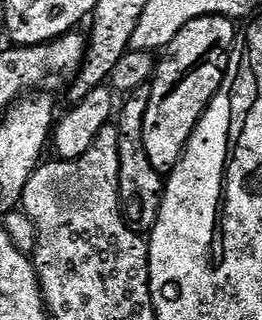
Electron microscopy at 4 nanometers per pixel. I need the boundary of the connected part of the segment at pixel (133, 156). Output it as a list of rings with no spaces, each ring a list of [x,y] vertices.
[[[149,85],[136,88],[134,93],[121,103],[120,113],[116,118],[118,135],[120,136],[120,200],[122,215],[132,230],[143,236],[153,230],[158,213],[162,207],[162,191],[164,178],[152,168],[152,160],[148,160],[148,152],[144,148],[144,112],[148,112],[150,99]]]

